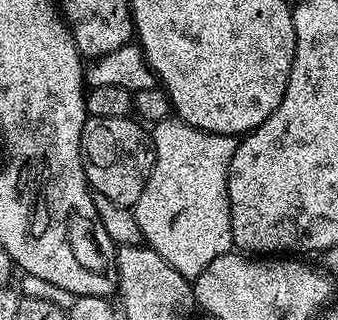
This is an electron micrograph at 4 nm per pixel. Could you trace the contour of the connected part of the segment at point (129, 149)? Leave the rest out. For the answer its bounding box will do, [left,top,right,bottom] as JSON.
[81,116,155,207]

